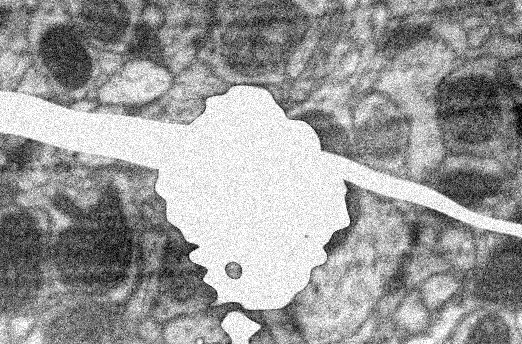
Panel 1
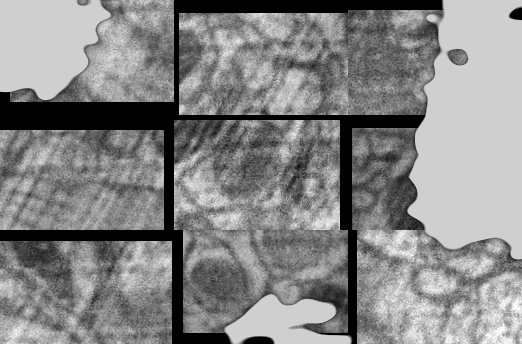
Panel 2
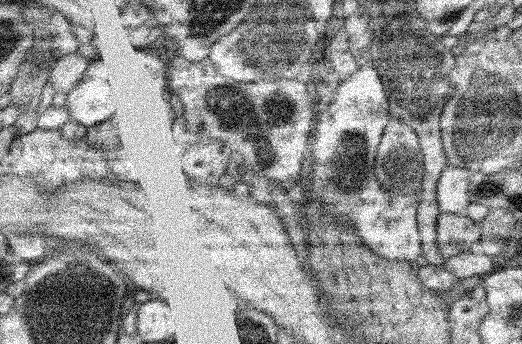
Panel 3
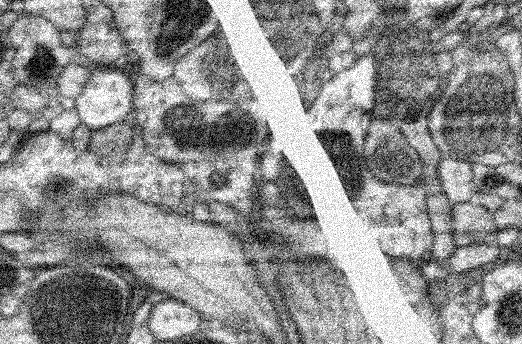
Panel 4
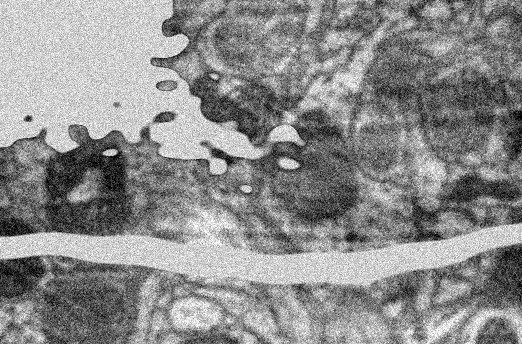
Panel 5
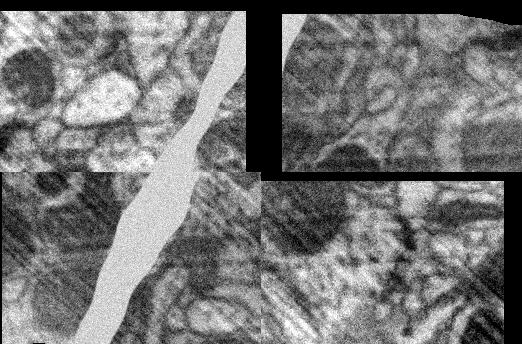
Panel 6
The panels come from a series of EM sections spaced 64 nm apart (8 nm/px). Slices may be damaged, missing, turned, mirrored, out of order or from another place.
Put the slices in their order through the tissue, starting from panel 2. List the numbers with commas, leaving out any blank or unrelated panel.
2, 3, 4, 5, 6, 1

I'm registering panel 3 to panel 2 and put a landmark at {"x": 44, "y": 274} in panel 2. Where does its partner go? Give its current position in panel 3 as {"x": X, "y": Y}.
{"x": 247, "y": 139}

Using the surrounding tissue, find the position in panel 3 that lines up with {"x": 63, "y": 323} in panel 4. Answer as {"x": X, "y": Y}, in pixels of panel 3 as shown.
{"x": 59, "y": 322}

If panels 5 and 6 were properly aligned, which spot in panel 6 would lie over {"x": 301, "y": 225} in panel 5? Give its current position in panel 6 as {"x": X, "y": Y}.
{"x": 296, "y": 252}

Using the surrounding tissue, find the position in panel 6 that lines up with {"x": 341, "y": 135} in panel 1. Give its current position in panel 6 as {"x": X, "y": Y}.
{"x": 372, "y": 167}

